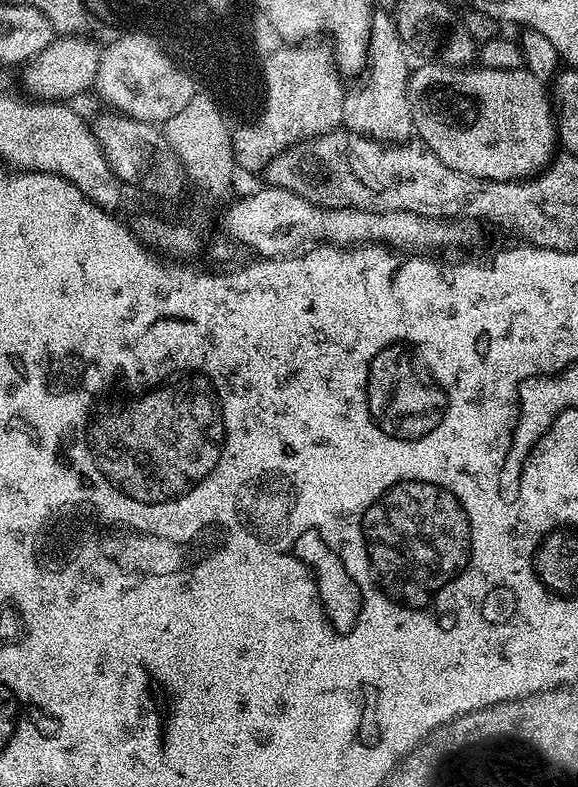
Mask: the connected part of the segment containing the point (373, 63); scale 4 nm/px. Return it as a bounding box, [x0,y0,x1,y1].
[342,10,413,142]

